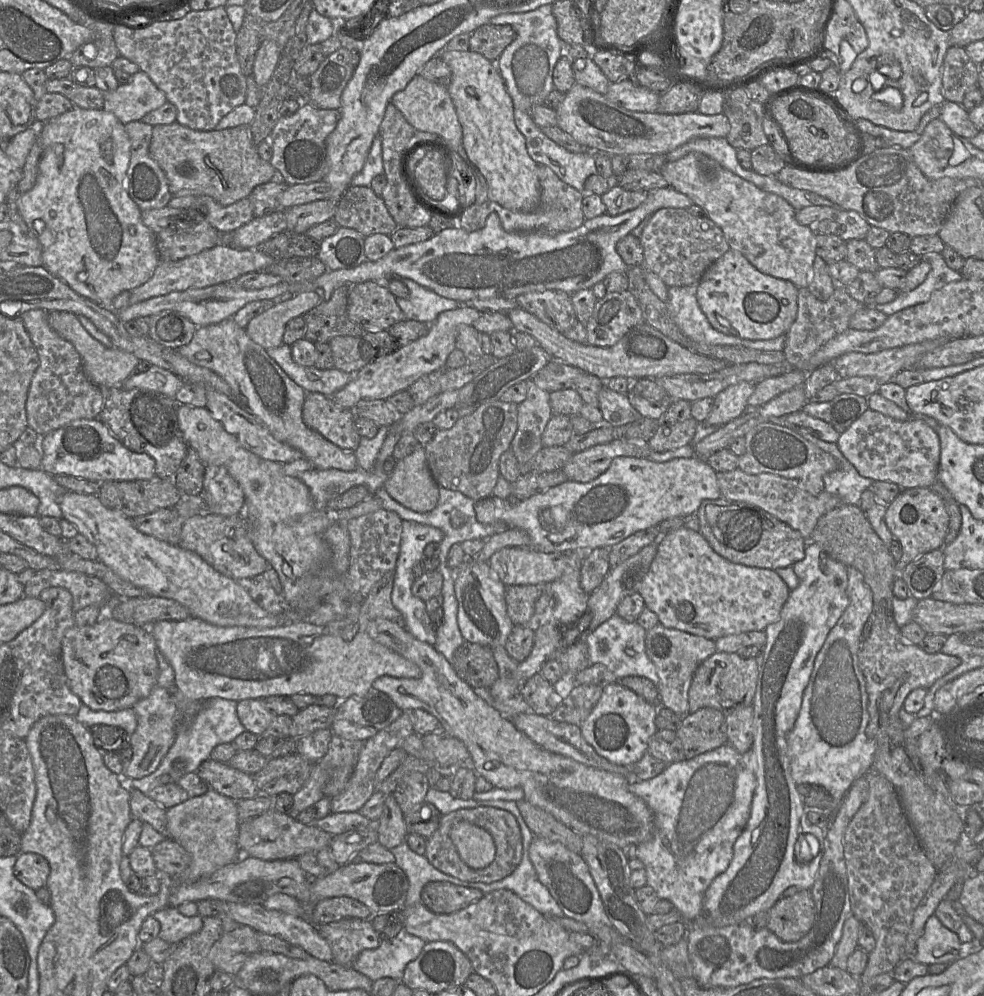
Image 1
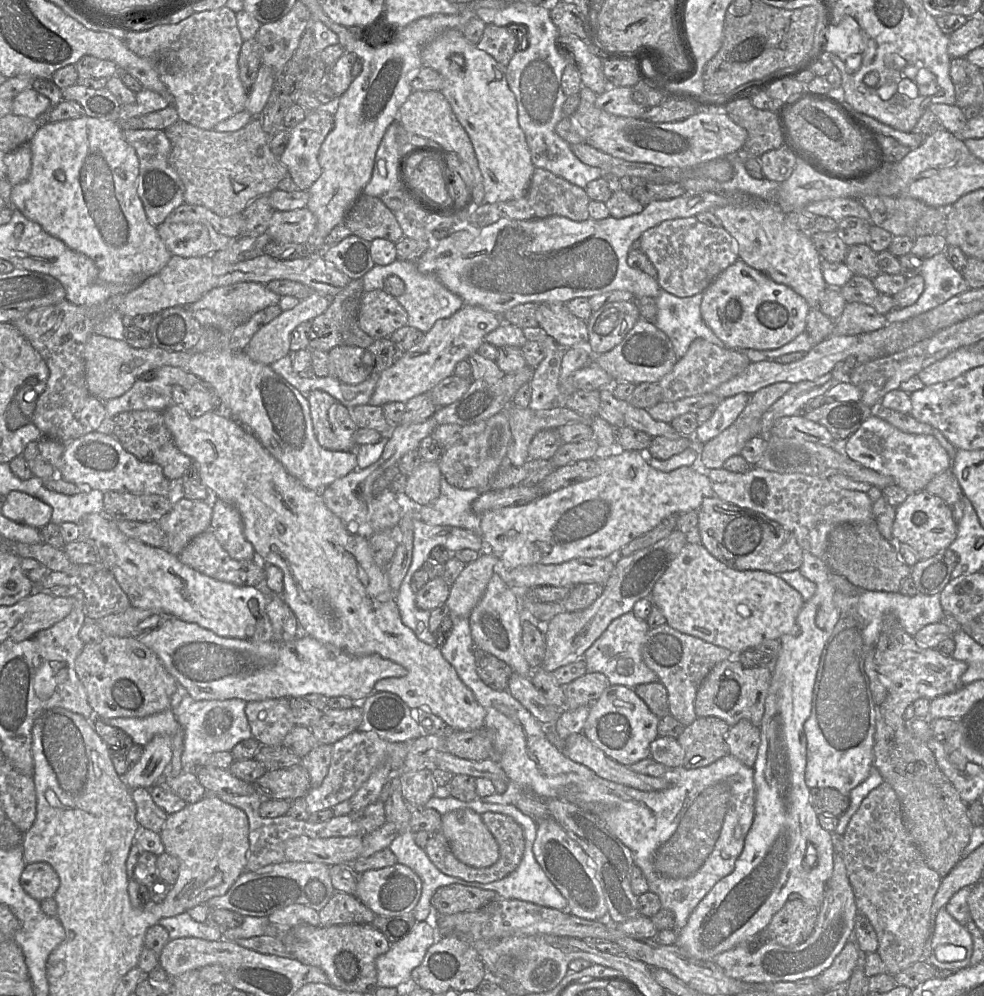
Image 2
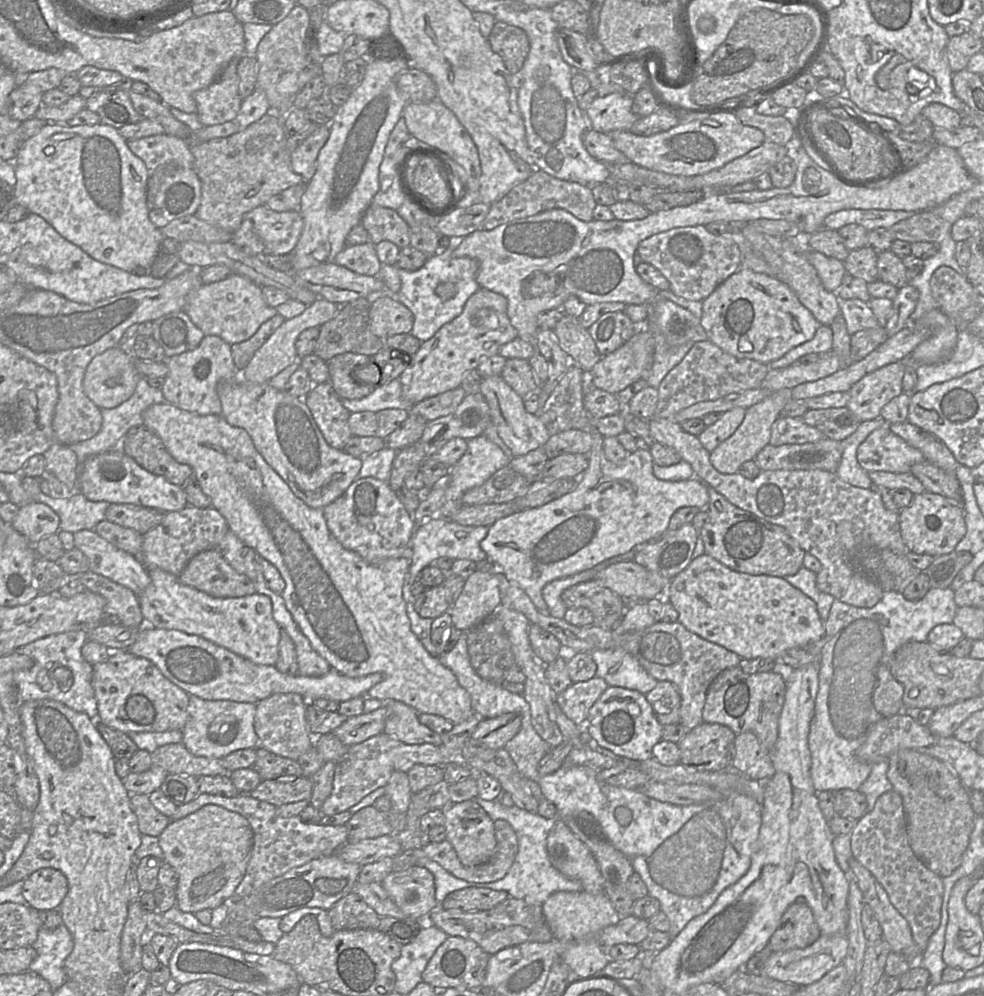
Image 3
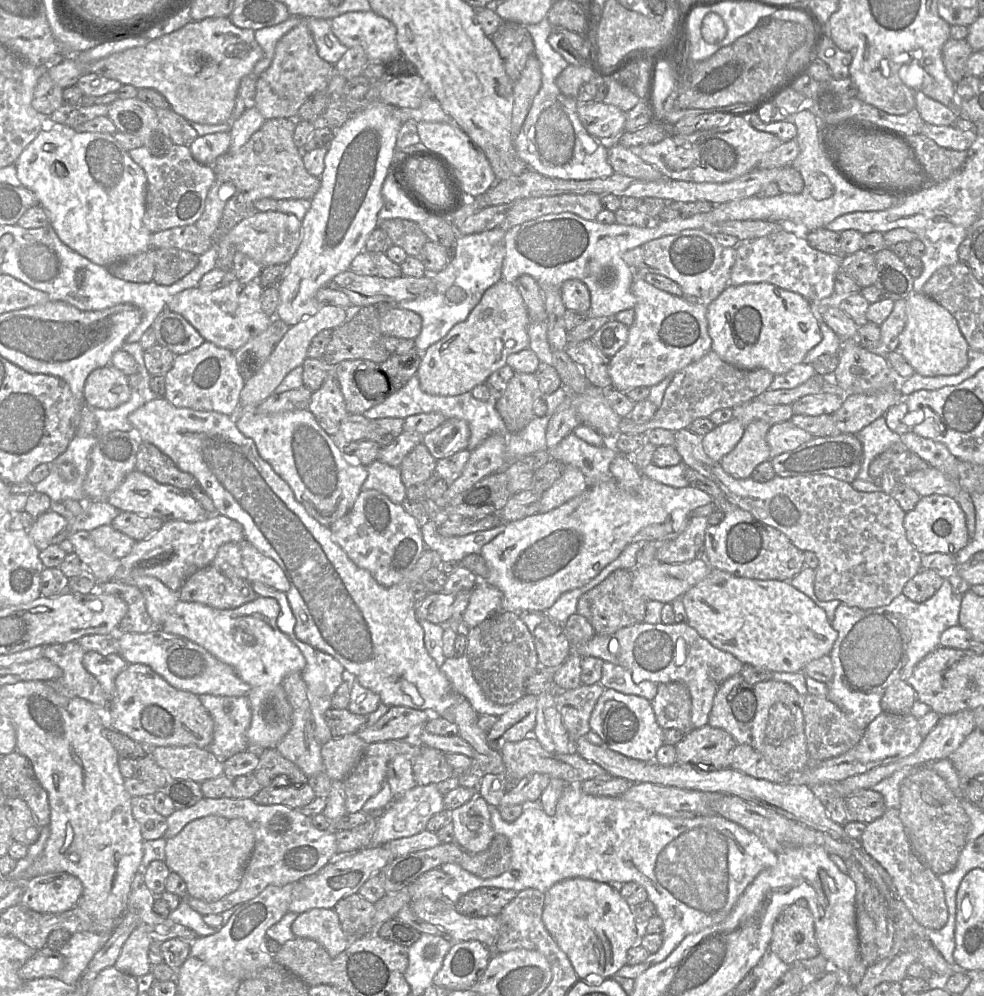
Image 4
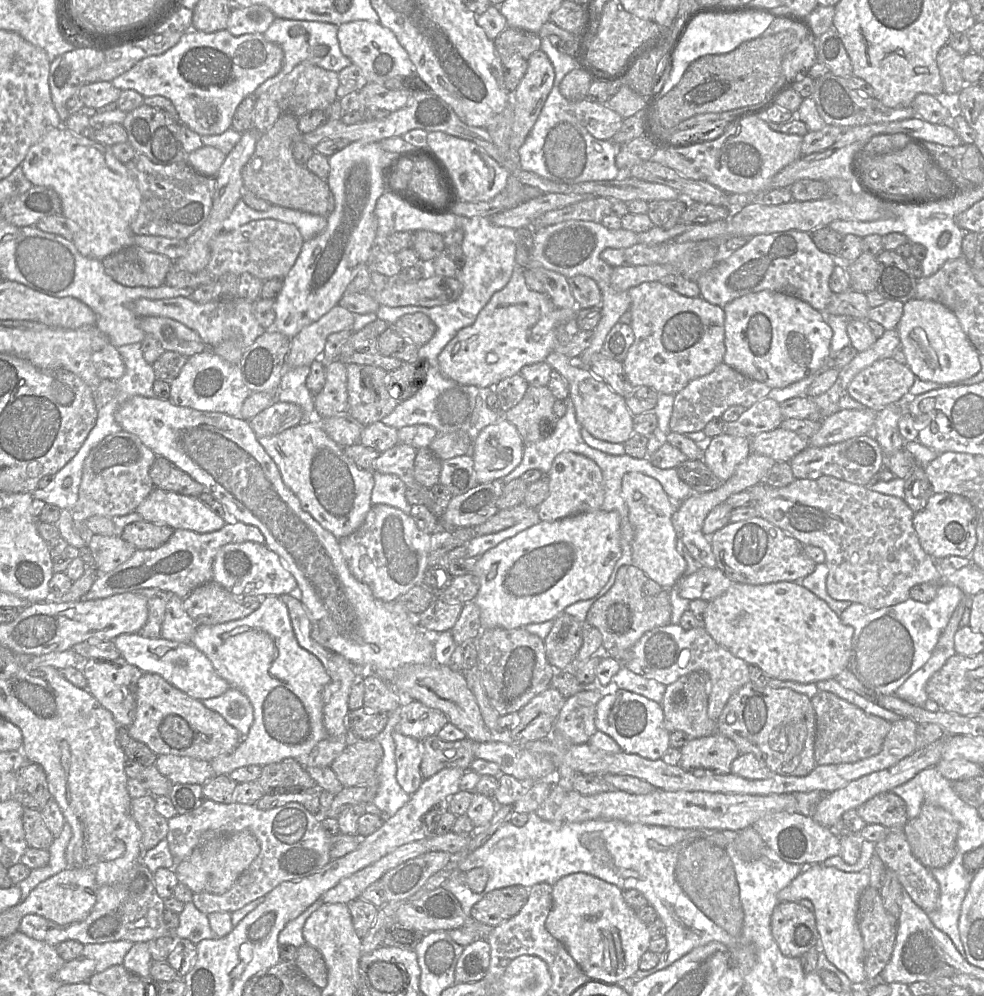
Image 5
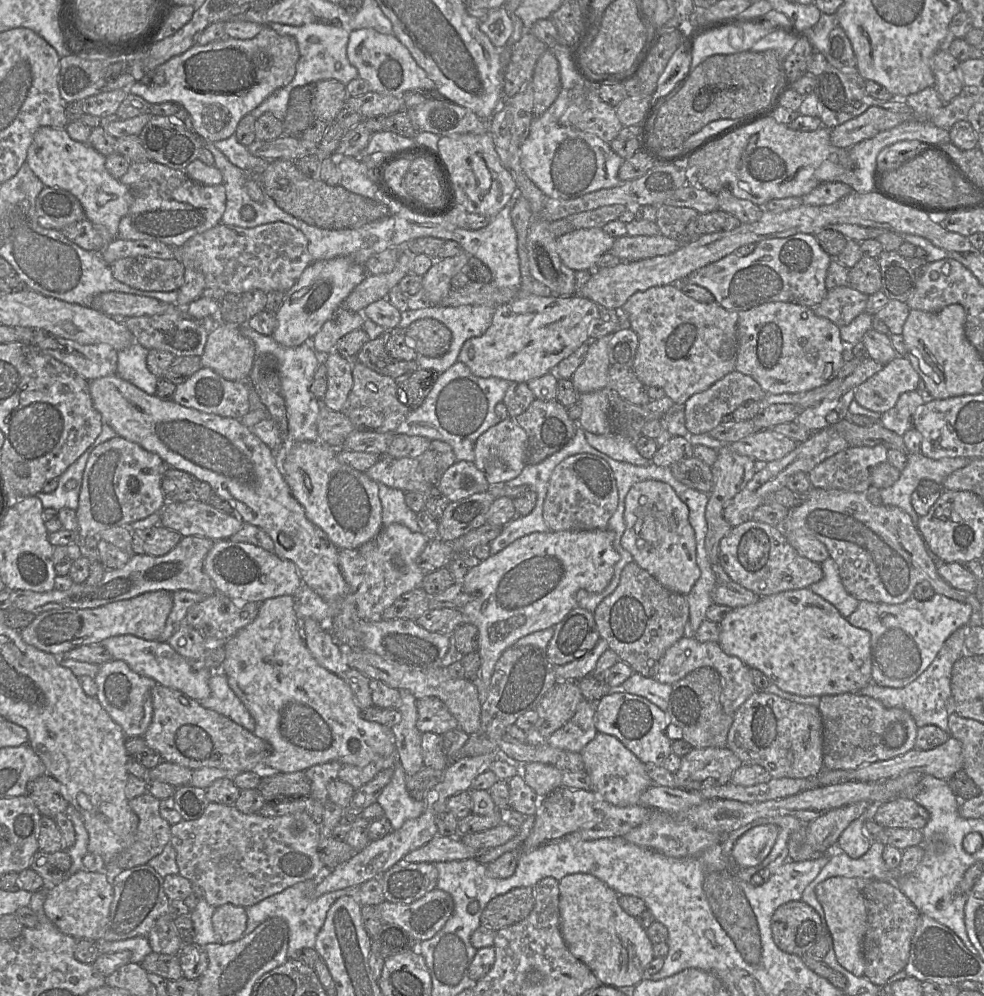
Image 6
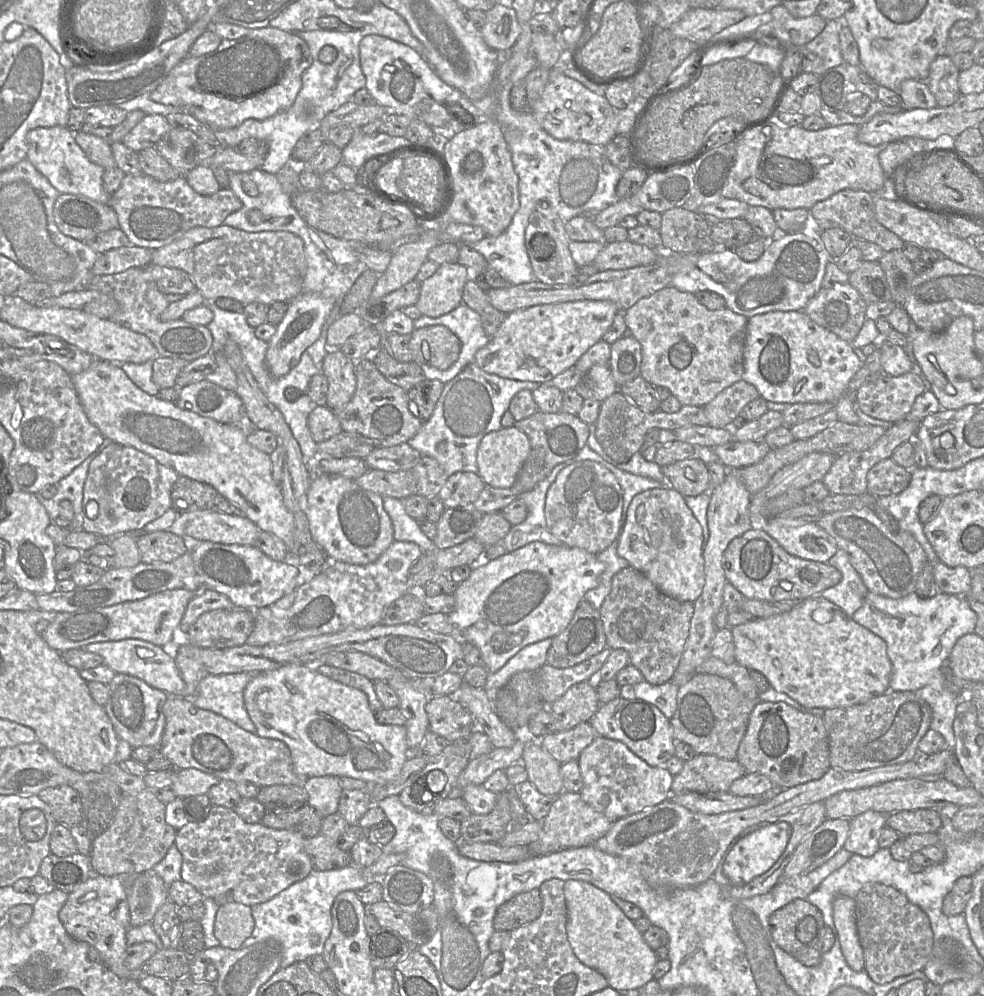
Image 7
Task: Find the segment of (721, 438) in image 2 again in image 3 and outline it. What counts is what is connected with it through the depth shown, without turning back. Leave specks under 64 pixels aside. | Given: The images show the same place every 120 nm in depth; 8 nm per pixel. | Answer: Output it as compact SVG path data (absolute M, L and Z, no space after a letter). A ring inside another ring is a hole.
M783 388L771 392L765 399L747 408L745 417L737 430L710 452L710 461L714 468L724 474L735 474L744 462L754 460L756 455L769 444L771 427L790 400L791 389Z

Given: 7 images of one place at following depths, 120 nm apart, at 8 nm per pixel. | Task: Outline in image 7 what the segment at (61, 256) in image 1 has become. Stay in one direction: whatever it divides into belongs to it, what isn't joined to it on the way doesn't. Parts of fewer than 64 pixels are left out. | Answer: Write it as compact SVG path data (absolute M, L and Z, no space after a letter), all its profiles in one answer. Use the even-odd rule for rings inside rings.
M66 126L37 127L28 132L26 139L28 144L27 159L60 193L83 195L98 203L109 204L111 195L105 191L102 182L105 169L87 158L75 141L74 133Z

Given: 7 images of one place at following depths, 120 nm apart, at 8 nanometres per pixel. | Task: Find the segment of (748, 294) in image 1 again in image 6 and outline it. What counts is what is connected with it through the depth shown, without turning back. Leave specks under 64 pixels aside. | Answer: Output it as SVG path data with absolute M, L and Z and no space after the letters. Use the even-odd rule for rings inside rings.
M770 302L749 310L739 311L737 322L737 342L738 352L735 369L745 375L751 376L760 384L767 394L797 393L812 390L827 384L835 378L844 364L843 352L846 348L846 344L844 344L841 339L840 328L830 320L817 316L812 308L800 304L790 302Z

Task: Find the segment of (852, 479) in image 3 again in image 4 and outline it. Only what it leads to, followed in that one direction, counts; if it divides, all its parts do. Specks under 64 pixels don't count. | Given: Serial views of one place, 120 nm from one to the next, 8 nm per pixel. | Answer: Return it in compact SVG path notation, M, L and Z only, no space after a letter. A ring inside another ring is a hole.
M882 416L864 427L857 434L858 439L863 446L863 462L858 473L857 479L869 480L873 482L868 469L871 462L882 452L888 449L894 449L896 453L906 450L901 436L892 431Z

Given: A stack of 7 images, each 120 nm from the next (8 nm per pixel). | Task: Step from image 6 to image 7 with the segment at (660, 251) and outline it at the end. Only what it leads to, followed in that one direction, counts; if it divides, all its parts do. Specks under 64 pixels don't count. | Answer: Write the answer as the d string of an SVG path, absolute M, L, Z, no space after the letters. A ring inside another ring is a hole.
M624 242L606 243L593 264L598 271L623 270L636 266L651 265L658 261L660 251L645 245Z

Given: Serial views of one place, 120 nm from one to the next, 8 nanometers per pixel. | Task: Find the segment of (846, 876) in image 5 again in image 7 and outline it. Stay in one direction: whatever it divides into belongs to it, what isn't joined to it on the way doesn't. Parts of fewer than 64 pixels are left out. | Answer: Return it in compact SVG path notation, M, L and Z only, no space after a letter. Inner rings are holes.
M839 895L833 900L833 921L842 954L854 971L865 968L863 950L860 945L853 898Z

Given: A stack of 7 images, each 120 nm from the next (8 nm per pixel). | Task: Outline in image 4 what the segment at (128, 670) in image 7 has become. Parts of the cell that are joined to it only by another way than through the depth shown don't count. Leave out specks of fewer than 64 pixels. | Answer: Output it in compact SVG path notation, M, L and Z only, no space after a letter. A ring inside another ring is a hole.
M153 628L146 633L123 633L118 635L119 654L128 664L145 664L161 675L176 689L196 695L247 696L251 686L236 671L209 653L197 643L179 635Z

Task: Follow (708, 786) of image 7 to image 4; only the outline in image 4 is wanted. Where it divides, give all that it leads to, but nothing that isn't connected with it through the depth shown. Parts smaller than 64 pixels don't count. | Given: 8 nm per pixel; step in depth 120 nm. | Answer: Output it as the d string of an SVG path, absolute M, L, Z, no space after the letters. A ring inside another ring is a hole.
M709 724L694 728L676 747L676 764L701 772L729 768L736 740L727 731Z

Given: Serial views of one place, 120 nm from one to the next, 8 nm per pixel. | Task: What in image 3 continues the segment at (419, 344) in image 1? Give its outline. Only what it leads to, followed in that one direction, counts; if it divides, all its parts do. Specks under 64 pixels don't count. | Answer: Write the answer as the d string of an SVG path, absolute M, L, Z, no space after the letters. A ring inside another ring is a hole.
M480 288L469 297L459 316L444 324L432 338L421 342L408 367L398 378L403 398L414 405L460 387L466 372L476 369L484 358L498 354L502 345L517 337L517 330L507 315L507 299Z

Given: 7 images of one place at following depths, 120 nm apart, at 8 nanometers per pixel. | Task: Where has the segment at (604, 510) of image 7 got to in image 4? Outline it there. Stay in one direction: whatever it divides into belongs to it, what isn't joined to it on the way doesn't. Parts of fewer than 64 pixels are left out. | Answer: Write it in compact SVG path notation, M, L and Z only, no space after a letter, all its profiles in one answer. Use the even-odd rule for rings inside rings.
M564 465L561 476L541 497L539 513L549 512L588 488L584 474L572 465Z

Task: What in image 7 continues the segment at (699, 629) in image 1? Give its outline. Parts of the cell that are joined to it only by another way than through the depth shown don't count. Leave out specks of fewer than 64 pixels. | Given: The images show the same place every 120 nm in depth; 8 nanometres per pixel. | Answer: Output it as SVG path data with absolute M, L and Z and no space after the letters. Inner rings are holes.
M812 596L798 601L791 610L781 614L770 617L756 617L751 621L732 627L731 632L735 646L734 655L736 663L748 668L748 670L756 670L762 673L769 681L770 686L776 691L787 694L806 708L831 709L850 707L864 703L889 691L892 665L887 655L887 646L884 640L857 624L841 608L821 596Z

